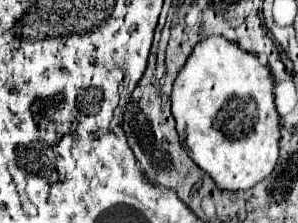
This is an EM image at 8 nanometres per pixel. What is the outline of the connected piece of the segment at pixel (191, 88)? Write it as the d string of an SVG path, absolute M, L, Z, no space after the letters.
M215 35L203 39L193 49L175 79L171 93L171 111L177 121L177 133L187 155L217 183L219 189L247 191L261 179L271 175L271 171L275 169L279 157L281 123L279 113L275 111L273 77L269 73L269 67L261 65L253 53L239 49L237 43Z

